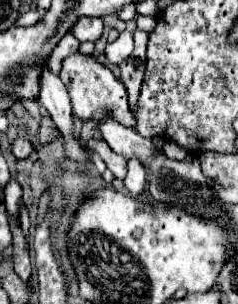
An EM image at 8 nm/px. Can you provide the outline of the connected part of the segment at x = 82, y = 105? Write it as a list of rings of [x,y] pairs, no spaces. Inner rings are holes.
[[[81,53],[69,55],[67,59],[63,59],[59,77],[63,79],[63,83],[69,91],[69,97],[73,103],[73,115],[79,117],[83,123],[99,119],[99,115],[103,115],[103,107],[109,107],[111,115],[115,115],[115,119],[119,119],[119,123],[123,123],[127,127],[135,127],[135,115],[129,111],[127,91],[125,91],[123,83],[119,79],[115,79],[111,69],[107,65],[99,63],[93,55],[81,55]]]

